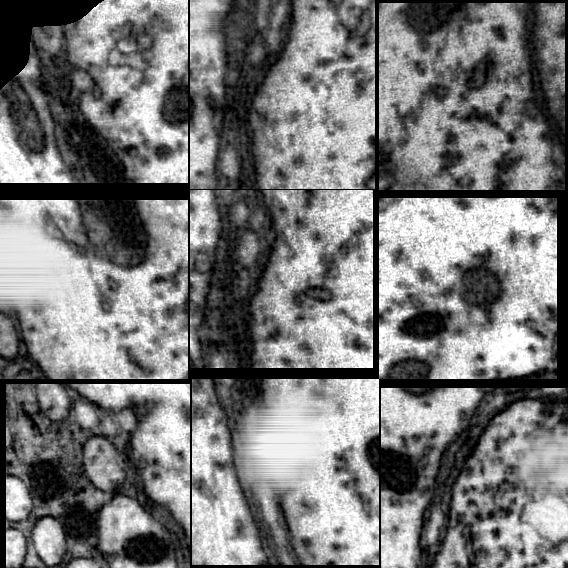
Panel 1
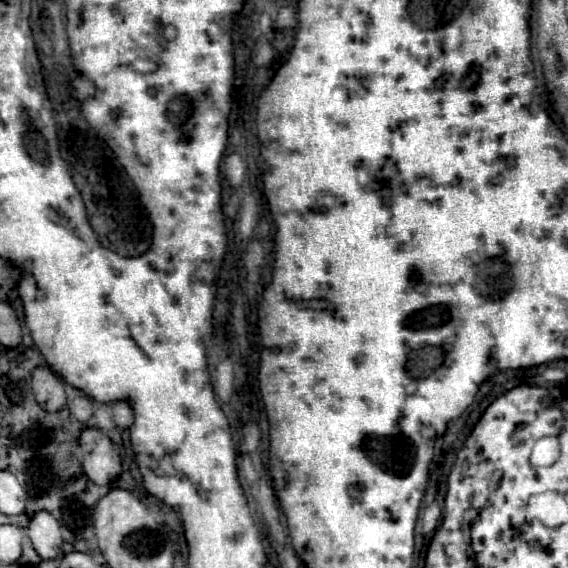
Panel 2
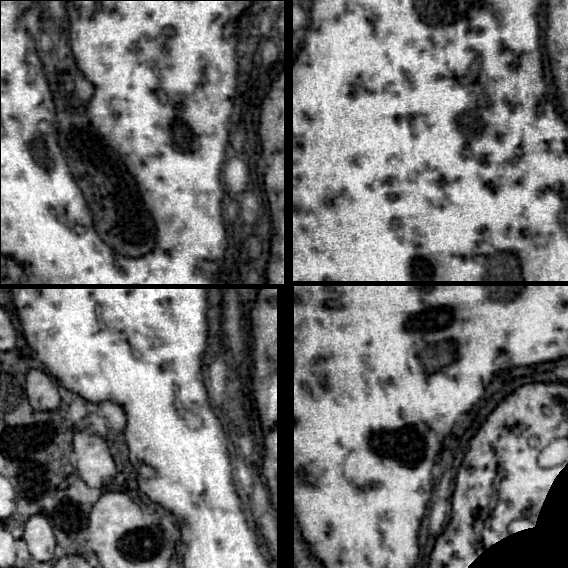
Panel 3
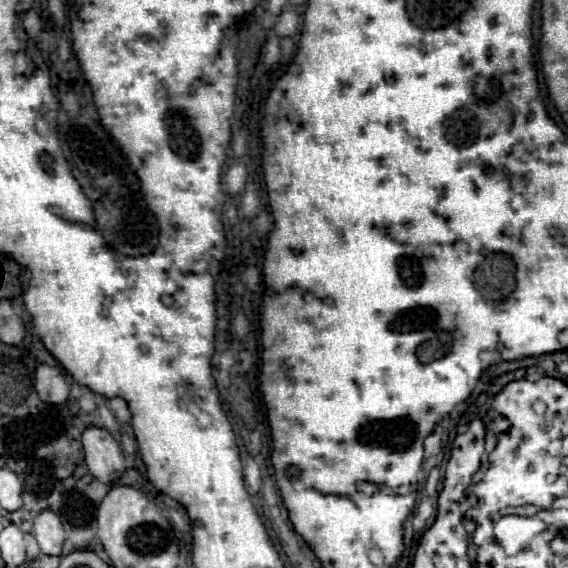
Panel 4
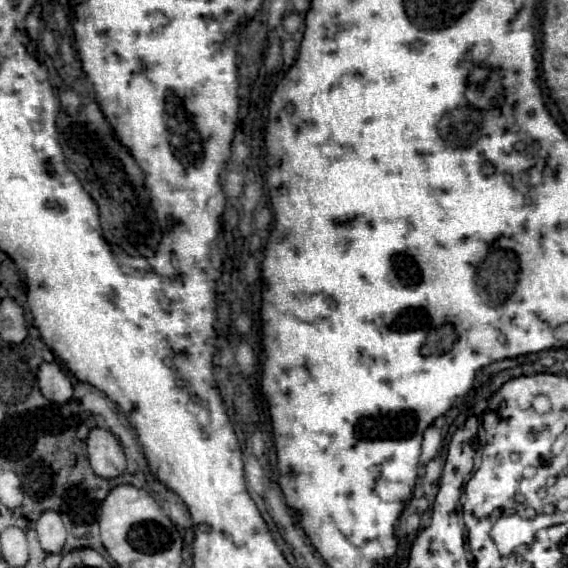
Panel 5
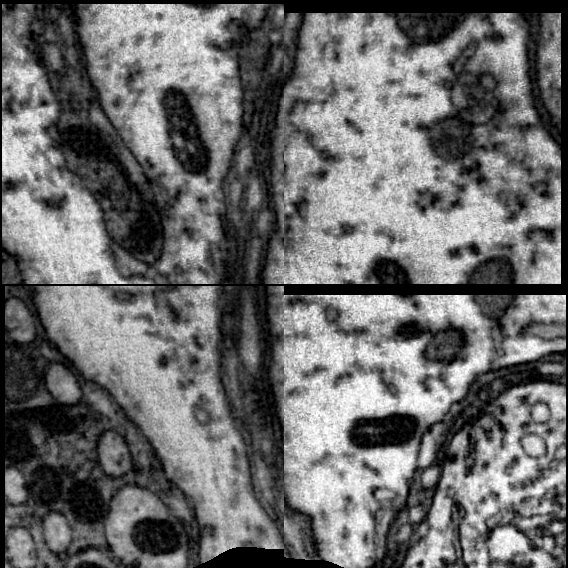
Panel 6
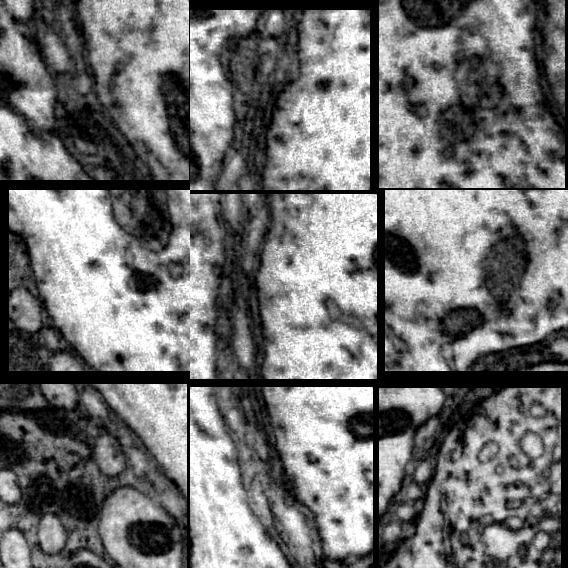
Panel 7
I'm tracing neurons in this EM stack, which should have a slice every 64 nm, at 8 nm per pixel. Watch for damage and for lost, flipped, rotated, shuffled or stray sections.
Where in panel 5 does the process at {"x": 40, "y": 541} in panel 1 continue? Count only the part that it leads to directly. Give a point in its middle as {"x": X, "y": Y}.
{"x": 52, "y": 534}

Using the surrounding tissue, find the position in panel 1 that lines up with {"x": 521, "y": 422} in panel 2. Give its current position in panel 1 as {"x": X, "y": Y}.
{"x": 523, "y": 431}

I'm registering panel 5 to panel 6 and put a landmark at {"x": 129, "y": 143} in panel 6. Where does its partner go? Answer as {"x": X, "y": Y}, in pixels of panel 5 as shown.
{"x": 127, "y": 139}

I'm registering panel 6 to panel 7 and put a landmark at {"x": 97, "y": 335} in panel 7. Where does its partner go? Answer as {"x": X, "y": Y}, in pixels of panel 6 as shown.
{"x": 93, "y": 344}

